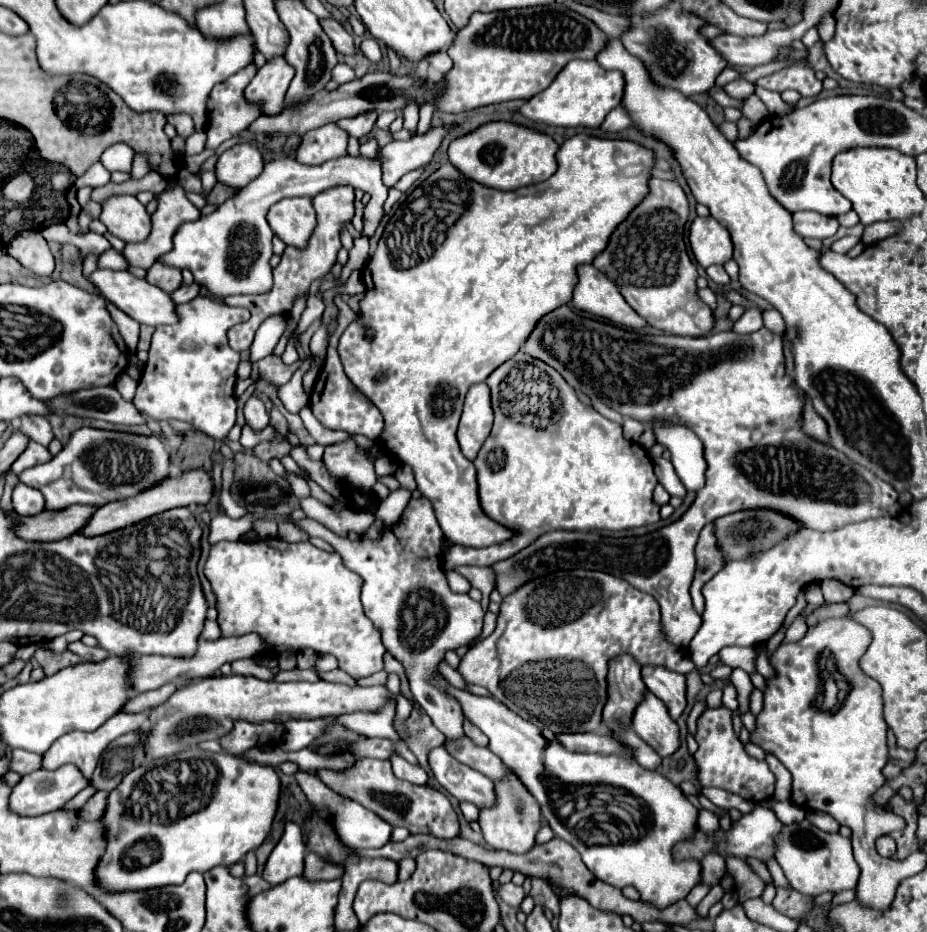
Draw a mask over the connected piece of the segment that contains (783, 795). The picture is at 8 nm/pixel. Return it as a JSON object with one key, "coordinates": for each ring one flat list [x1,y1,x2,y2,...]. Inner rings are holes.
{"coordinates":[[768,754,768,756,766,756,766,762,768,762,768,766,770,766,770,770,772,770,776,778,774,798,777,801,789,800,791,798,792,790,791,773,779,760,776,760,772,754]]}

